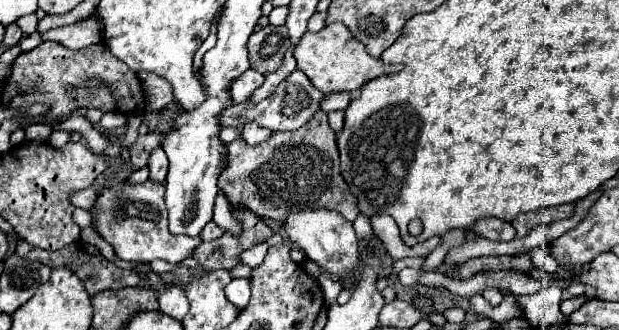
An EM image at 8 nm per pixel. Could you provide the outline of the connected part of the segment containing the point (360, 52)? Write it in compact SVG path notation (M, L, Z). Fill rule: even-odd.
M343 23L327 25L319 33L307 31L303 39L299 41L299 45L295 47L295 59L297 59L297 69L303 71L323 95L331 95L339 91L351 93L351 91L361 89L371 79L377 79L381 75L399 73L403 69L403 65L385 65L381 59L371 57L365 51L363 43L359 43L347 31L347 27L343 27Z

